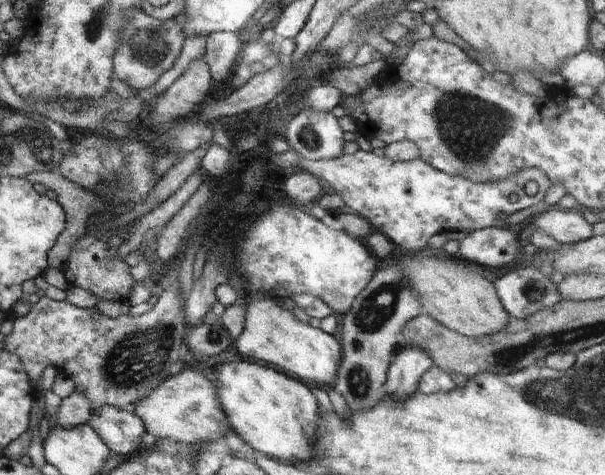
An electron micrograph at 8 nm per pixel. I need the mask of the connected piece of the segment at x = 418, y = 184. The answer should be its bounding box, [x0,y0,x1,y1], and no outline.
[296,150,550,253]

